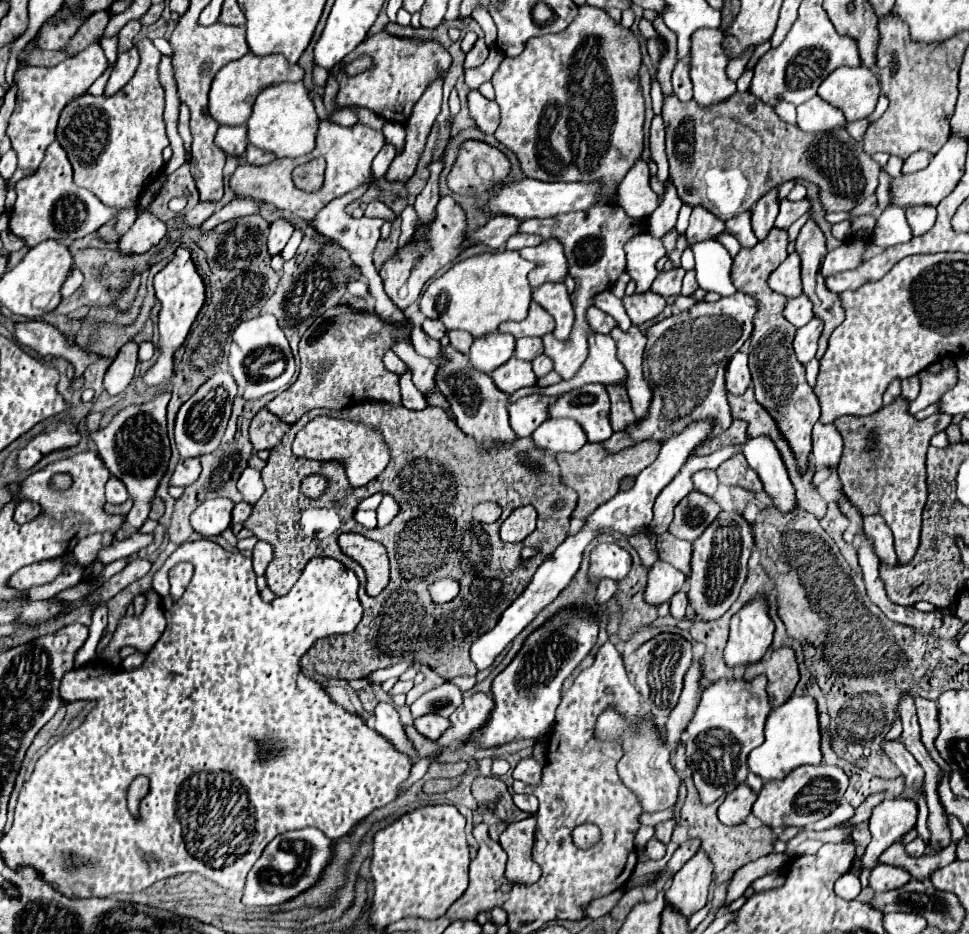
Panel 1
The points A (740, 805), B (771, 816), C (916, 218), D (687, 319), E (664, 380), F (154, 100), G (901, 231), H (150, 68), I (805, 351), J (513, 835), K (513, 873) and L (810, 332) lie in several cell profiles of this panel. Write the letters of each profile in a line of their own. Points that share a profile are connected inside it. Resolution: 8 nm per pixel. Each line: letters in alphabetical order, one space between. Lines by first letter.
A
B
C
D E
F H
G
I L
J K

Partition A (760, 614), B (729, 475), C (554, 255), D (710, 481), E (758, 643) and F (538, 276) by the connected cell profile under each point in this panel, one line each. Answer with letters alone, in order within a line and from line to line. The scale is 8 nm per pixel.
A E
B
C F
D

